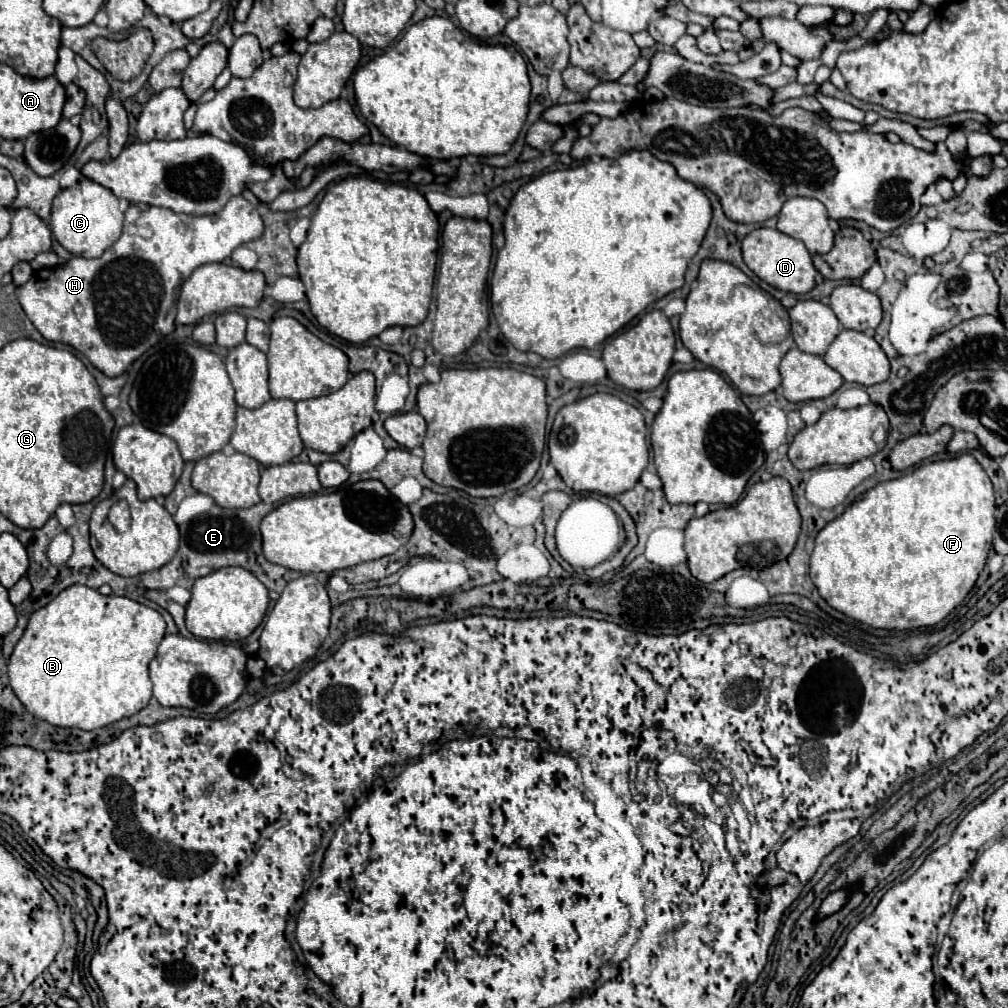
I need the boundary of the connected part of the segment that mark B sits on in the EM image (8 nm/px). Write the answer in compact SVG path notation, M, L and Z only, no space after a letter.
M74 584L62 590L52 602L36 610L8 658L10 686L26 710L62 728L96 730L142 710L152 698L148 664L156 656L158 644L166 634L164 618L144 604L126 596L102 596L88 586Z

